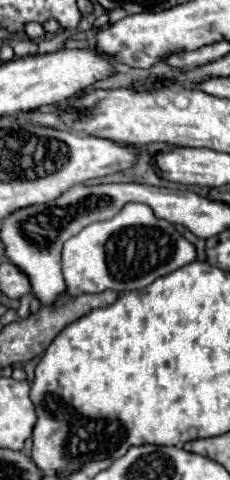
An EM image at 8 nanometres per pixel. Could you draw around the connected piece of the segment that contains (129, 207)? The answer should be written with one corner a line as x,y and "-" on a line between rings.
125,204
111,220
85,226
65,242
63,276
67,294
99,294
103,290
129,292
167,276
195,260
195,248
179,238
175,226
153,214
147,204

